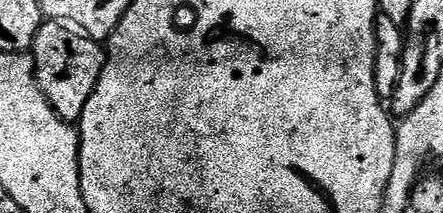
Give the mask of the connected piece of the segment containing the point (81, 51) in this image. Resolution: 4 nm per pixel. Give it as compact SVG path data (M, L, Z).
M45 20L35 36L31 53L37 87L41 89L51 108L65 122L80 123L83 108L87 108L87 100L91 100L105 67L105 50L102 43L93 41L66 23Z

